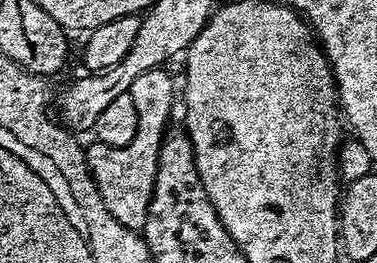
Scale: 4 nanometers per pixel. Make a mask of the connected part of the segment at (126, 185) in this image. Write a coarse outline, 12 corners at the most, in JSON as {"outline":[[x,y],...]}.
{"outline":[[142,72],[138,132],[93,141],[88,171],[114,220],[143,231],[178,86]]}

